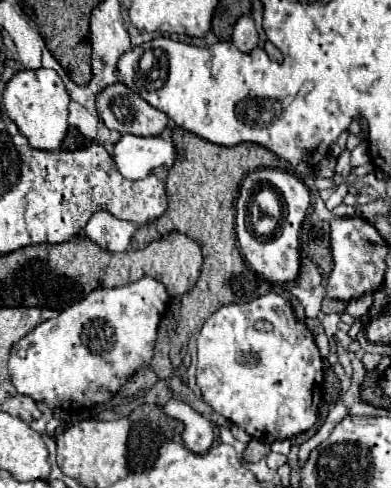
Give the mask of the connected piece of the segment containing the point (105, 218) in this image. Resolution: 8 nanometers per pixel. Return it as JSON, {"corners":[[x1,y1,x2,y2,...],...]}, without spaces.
{"corners":[[97,211,85,225,85,235,91,241,95,241,101,249,107,249,113,253,127,251,135,231,137,231,135,223,115,219,107,211]]}

